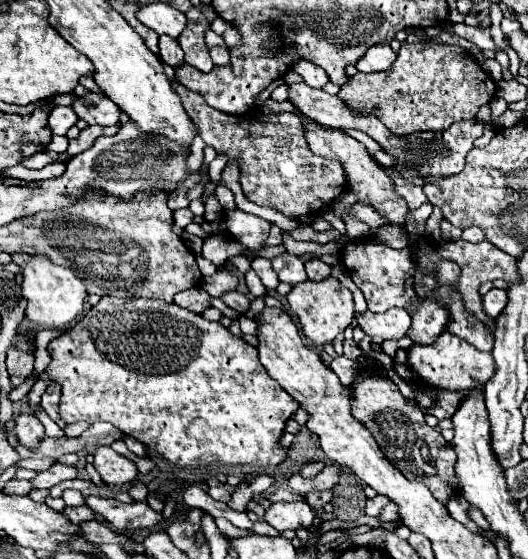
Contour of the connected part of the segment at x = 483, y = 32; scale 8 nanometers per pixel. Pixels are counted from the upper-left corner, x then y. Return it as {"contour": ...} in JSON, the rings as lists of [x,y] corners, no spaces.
{"contour":[[[452,25],[454,33],[458,37],[464,37],[468,41],[472,41],[474,45],[478,45],[480,49],[490,49],[490,51],[502,51],[494,41],[492,41],[492,35],[490,35],[490,27],[482,27],[482,25],[476,25],[476,27],[470,27],[470,25]]]}

